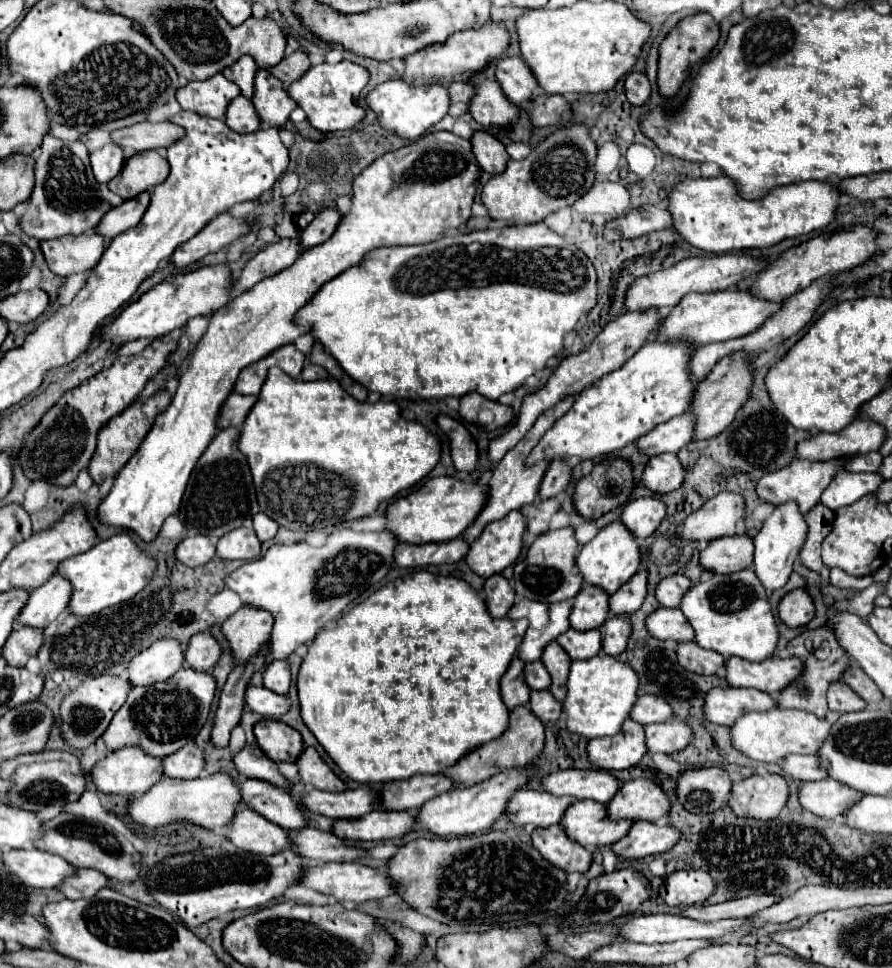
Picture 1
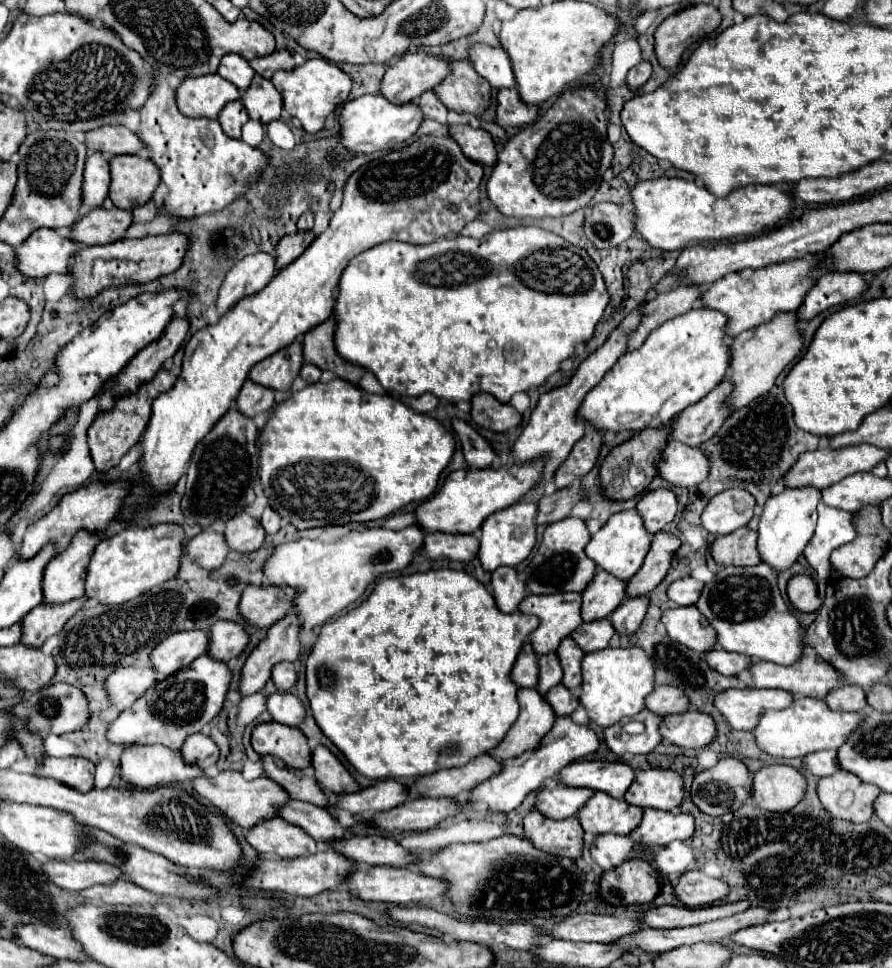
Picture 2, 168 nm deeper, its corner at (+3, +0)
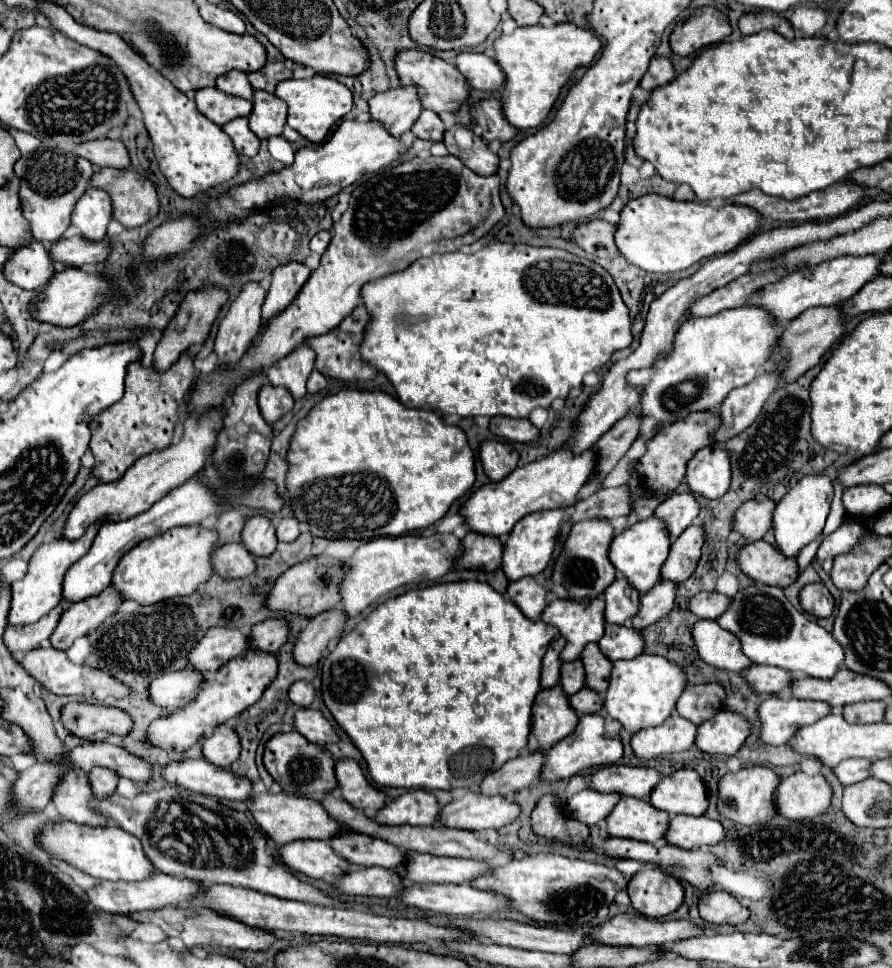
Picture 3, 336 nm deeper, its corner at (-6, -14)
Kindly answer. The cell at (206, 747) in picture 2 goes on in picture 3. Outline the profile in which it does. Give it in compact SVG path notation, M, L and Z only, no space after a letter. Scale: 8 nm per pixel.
M219 724L215 732L203 742L205 760L221 768L229 768L237 760L239 752L241 744L237 740L237 732L233 732L233 728L227 724Z

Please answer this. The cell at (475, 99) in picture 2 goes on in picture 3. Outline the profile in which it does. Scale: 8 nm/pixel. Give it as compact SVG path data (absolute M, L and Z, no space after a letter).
M423 48L401 50L395 56L395 72L403 86L411 84L417 88L423 108L433 110L437 114L455 112L457 108L461 108L461 104L469 96L469 84L465 82L465 78L461 78L461 72L457 72L457 68L453 64L437 58L431 50L423 50Z

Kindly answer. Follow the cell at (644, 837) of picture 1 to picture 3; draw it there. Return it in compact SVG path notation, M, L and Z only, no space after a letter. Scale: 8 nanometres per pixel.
M673 816L665 840L673 846L691 850L703 844L719 844L725 838L725 828L709 816Z

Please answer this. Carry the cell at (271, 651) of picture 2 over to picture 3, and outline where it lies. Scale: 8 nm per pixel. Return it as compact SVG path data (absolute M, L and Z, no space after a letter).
M329 610L329 612L317 614L295 642L295 648L293 648L295 662L303 666L317 664L329 640L339 638L343 634L347 620L349 618L345 616L343 610Z

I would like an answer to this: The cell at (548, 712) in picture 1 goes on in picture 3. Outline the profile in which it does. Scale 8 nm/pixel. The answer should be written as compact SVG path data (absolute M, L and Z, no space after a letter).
M581 688L581 692L573 694L569 700L577 714L595 714L603 710L603 698L589 688Z

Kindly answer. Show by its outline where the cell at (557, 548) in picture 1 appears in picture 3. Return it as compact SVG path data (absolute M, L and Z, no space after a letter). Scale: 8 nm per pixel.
M605 518L577 522L565 542L565 548L555 560L555 568L551 576L553 580L551 592L557 598L569 598L569 600L591 600L593 596L605 592L605 588L615 580L617 574L617 570L609 560L609 546L613 536L615 536L613 526Z

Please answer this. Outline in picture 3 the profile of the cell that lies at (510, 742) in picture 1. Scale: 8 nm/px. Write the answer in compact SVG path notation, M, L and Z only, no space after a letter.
M553 686L553 688L543 688L533 704L533 728L529 734L529 750L547 750L551 748L555 742L563 740L565 736L569 736L575 726L577 726L579 716L573 712L573 708L569 708L569 698L561 692L561 686Z

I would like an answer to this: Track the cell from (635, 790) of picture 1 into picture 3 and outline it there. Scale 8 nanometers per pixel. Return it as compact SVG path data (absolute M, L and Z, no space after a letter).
M691 768L675 770L665 776L649 796L651 804L669 814L701 816L709 808L707 788L701 776Z

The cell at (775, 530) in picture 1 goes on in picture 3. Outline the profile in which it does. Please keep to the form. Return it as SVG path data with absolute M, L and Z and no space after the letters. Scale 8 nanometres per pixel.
M813 472L803 476L779 502L773 514L773 528L777 538L777 548L783 556L793 558L799 554L803 546L807 546L811 540L815 540L827 520L829 506L833 500L833 484L827 472Z

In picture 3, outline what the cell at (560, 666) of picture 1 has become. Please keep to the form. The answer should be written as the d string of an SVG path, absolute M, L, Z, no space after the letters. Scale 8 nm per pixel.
M587 644L581 652L581 660L585 664L587 674L587 688L605 694L605 688L609 686L609 672L613 668L613 662L599 652L597 644Z

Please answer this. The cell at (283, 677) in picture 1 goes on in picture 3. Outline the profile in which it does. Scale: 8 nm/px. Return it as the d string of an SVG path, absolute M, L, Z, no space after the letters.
M303 680L293 682L289 688L289 698L293 704L297 704L301 708L309 708L315 698L315 688L311 682L303 682Z

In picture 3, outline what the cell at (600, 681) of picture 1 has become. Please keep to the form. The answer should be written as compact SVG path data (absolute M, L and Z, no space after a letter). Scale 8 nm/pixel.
M639 654L631 660L617 660L605 692L605 714L619 720L627 730L641 730L663 724L675 710L677 698L685 690L685 672L665 656Z

